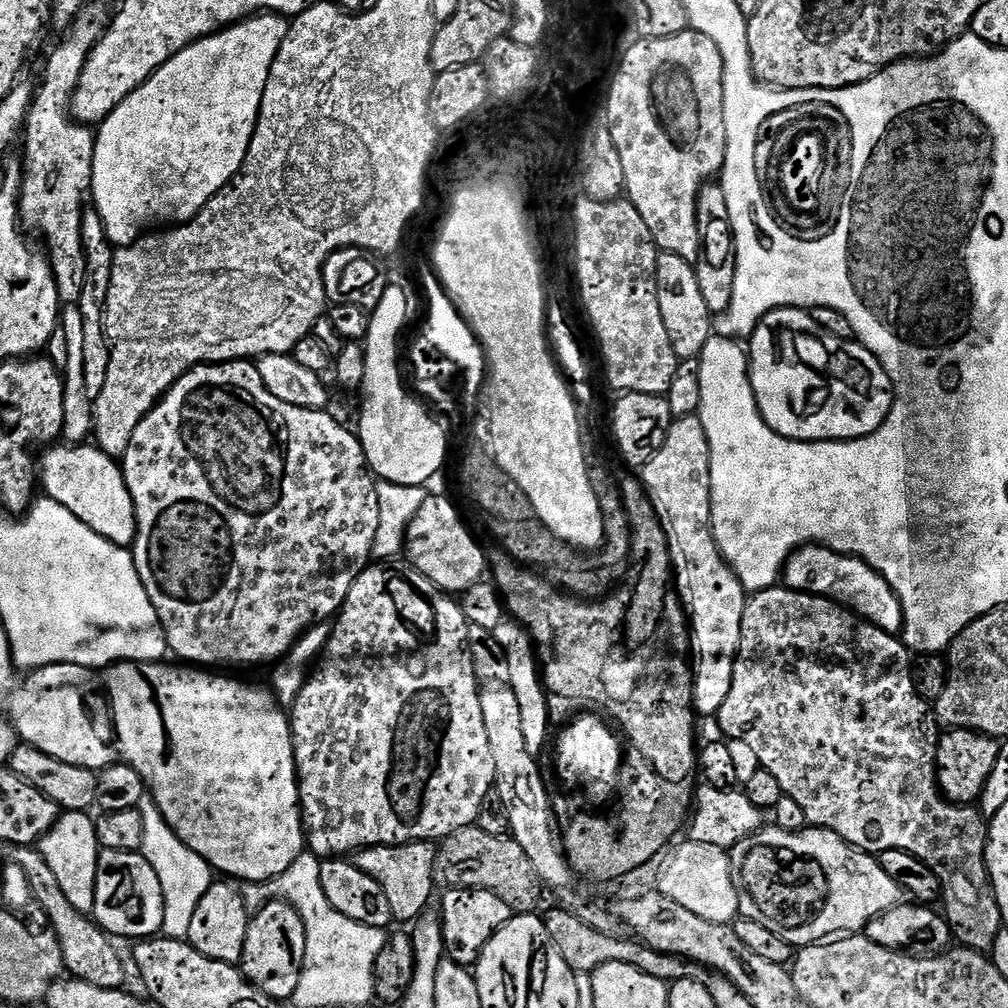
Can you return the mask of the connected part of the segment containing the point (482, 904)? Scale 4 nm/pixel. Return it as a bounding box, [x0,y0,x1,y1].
[438,888,514,969]

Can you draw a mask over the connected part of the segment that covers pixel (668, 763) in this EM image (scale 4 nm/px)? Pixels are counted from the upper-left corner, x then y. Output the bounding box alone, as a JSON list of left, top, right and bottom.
[486,548,698,880]

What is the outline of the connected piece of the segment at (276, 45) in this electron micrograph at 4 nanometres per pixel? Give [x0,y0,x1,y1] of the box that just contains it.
[90,14,289,248]

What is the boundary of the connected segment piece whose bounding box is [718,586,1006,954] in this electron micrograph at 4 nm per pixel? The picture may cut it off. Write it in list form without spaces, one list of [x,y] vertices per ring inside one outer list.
[[[787,586],[767,588],[761,592],[753,592],[744,601],[742,614],[742,630],[740,631],[740,649],[734,662],[734,674],[730,694],[726,694],[726,702],[722,702],[718,713],[720,728],[728,740],[744,740],[754,754],[758,754],[758,762],[762,768],[770,770],[774,778],[778,778],[778,786],[786,796],[794,798],[798,806],[802,806],[802,814],[806,814],[809,825],[813,828],[828,828],[837,832],[847,844],[869,854],[879,854],[886,850],[902,850],[916,856],[934,874],[940,883],[942,893],[942,915],[952,927],[952,934],[957,945],[973,948],[975,952],[991,953],[994,938],[998,938],[1000,929],[1006,921],[998,910],[996,896],[992,893],[992,881],[988,879],[988,864],[984,860],[984,851],[988,845],[989,821],[980,812],[979,807],[966,804],[953,804],[945,800],[944,793],[936,782],[936,748],[940,744],[941,733],[936,723],[933,705],[918,694],[912,677],[913,657],[903,639],[891,632],[883,632],[869,620],[863,620],[850,608],[828,600],[824,596],[812,596],[809,592],[796,592]]]

